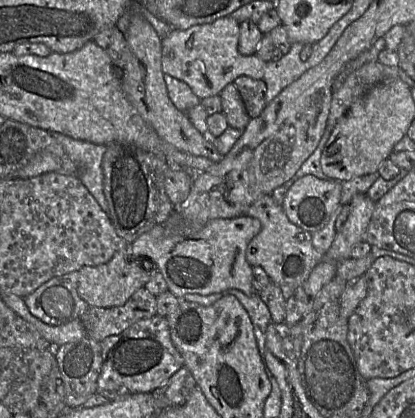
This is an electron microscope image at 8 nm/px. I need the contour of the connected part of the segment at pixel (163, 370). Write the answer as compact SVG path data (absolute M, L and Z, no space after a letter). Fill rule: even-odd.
M154 315L138 320L118 335L100 341L102 367L97 393L113 401L136 393L152 393L183 366L183 358L172 343L168 321Z

